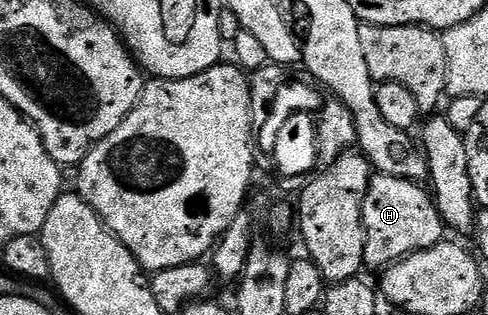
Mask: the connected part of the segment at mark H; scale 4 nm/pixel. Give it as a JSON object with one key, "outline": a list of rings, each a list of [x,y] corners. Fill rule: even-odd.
{"outline":[[[372,175],[363,203],[363,225],[363,263],[368,269],[386,270],[406,256],[442,244],[445,240],[445,225],[435,205],[434,195],[422,183],[405,178]]]}

